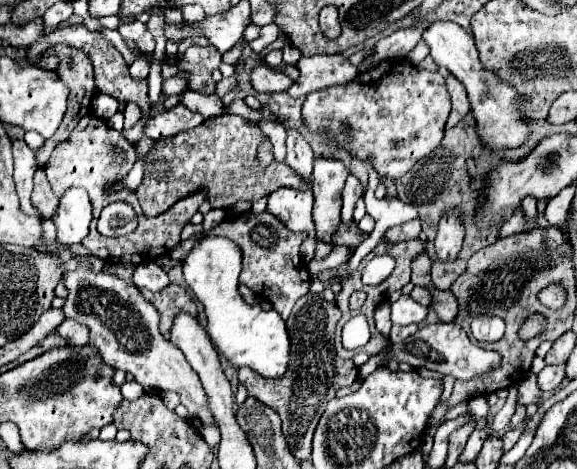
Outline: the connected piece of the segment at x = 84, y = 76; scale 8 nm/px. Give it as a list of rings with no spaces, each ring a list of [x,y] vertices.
[[[57,44],[55,48],[51,48],[53,52],[57,52],[61,66],[57,70],[59,78],[69,86],[71,94],[69,94],[69,106],[63,118],[63,124],[59,126],[59,132],[51,138],[45,140],[45,146],[35,154],[37,156],[37,164],[39,168],[43,168],[53,152],[53,148],[71,134],[71,130],[79,124],[79,120],[89,114],[91,110],[91,100],[93,100],[93,92],[95,92],[95,84],[93,84],[93,66],[89,62],[89,58],[77,50],[71,48],[67,44]]]

